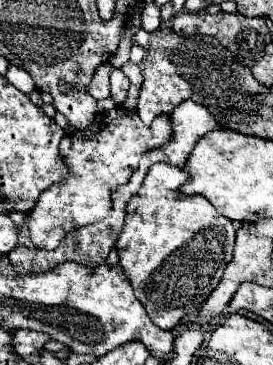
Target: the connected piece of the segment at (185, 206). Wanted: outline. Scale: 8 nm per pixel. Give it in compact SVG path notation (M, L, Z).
M162 163L150 167L138 195L126 207L124 227L116 241L118 265L130 281L136 299L144 305L152 323L168 331L218 287L236 241L234 223L218 215L206 199L200 195L178 195L180 185L186 181L186 171L180 167Z

